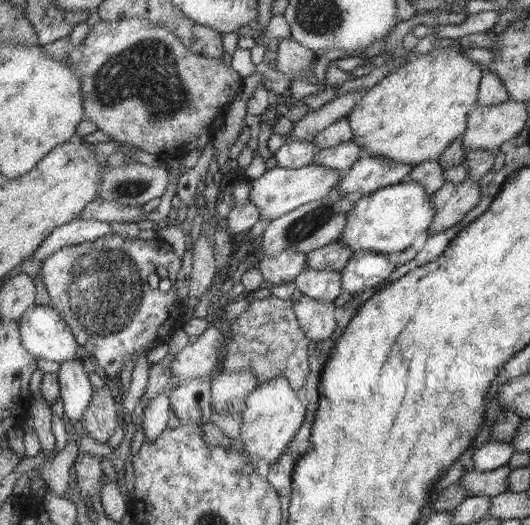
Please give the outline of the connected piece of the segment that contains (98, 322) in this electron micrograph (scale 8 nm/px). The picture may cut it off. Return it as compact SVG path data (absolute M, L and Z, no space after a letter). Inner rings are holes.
M118 232L108 233L99 243L68 246L42 261L37 276L46 285L51 305L60 312L79 345L96 358L107 379L120 378L121 370L129 360L136 361L143 350L166 343L175 332L182 329L183 322L180 326L176 325L176 320L180 318L176 288L161 292L148 284L147 276L155 273L158 266L168 270L169 279L174 284L176 272L180 270L180 258L174 254L170 243L160 237L151 240L140 239L138 236L123 238Z

